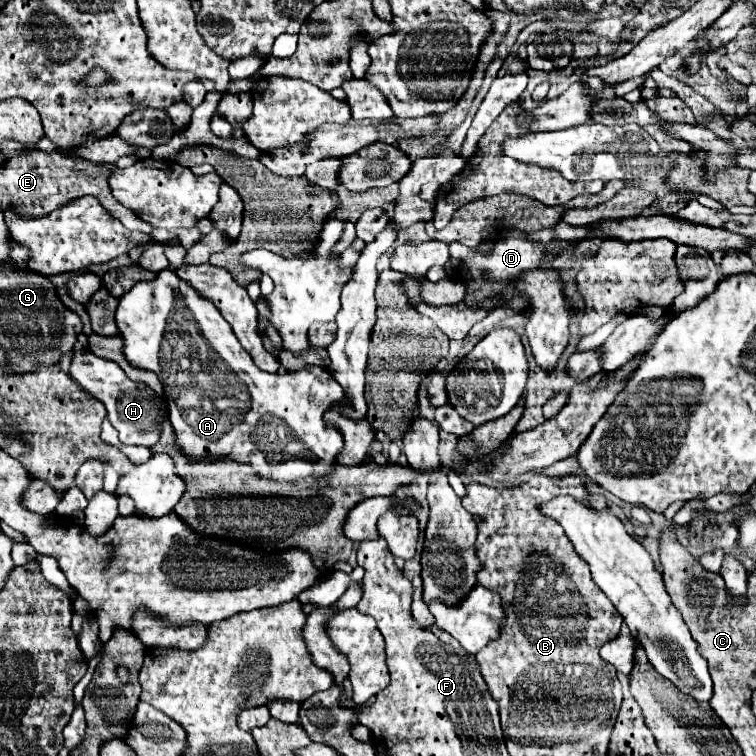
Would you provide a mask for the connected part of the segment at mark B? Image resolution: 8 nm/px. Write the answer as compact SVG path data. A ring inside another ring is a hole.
M463 471L461 481L465 483L467 491L463 505L467 505L469 513L481 517L479 533L475 539L475 553L481 561L477 581L479 585L501 595L505 613L501 635L495 641L489 641L487 647L477 653L477 663L491 697L499 705L503 735L509 749L527 743L555 745L569 741L591 741L595 737L599 737L599 741L607 741L621 705L621 683L617 679L617 669L599 657L599 649L603 643L619 635L623 619L615 605L611 605L605 593L595 585L589 573L589 565L579 557L565 533L561 533L563 527L541 513L541 505L557 495L585 493L585 503L589 503L589 489L585 479L577 473L561 477L533 475L531 481L517 487L495 489L473 483L469 473ZM547 605L571 605L573 613L551 613ZM577 665L581 665L581 673L577 673Z

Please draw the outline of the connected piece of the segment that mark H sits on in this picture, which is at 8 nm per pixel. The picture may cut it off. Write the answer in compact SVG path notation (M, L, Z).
M77 351L71 361L69 375L93 397L101 399L107 409L107 419L113 423L113 427L119 431L119 441L125 445L147 445L153 447L159 441L159 431L169 415L169 405L165 397L155 397L153 391L145 383L131 381L125 371L109 359L97 357L91 351Z

